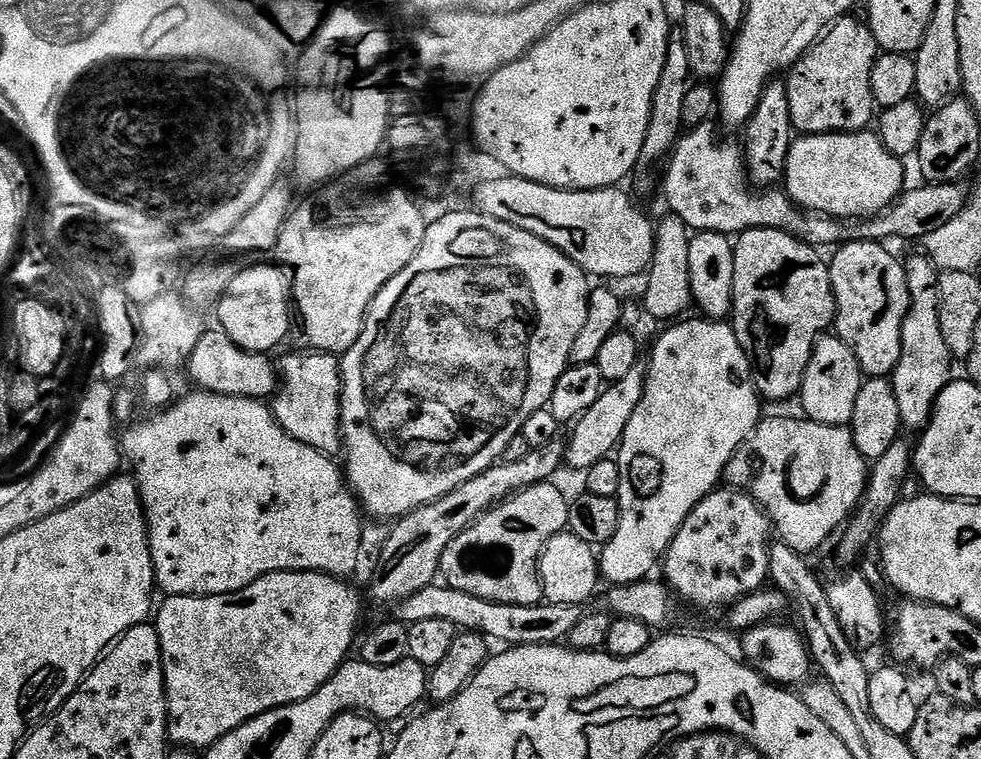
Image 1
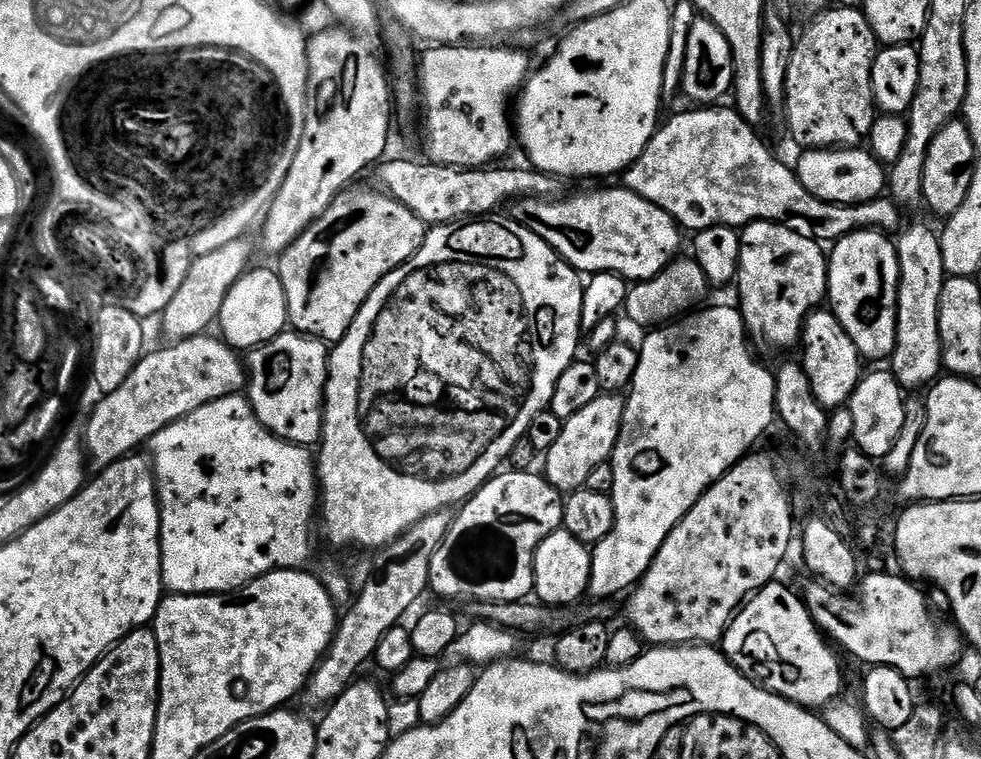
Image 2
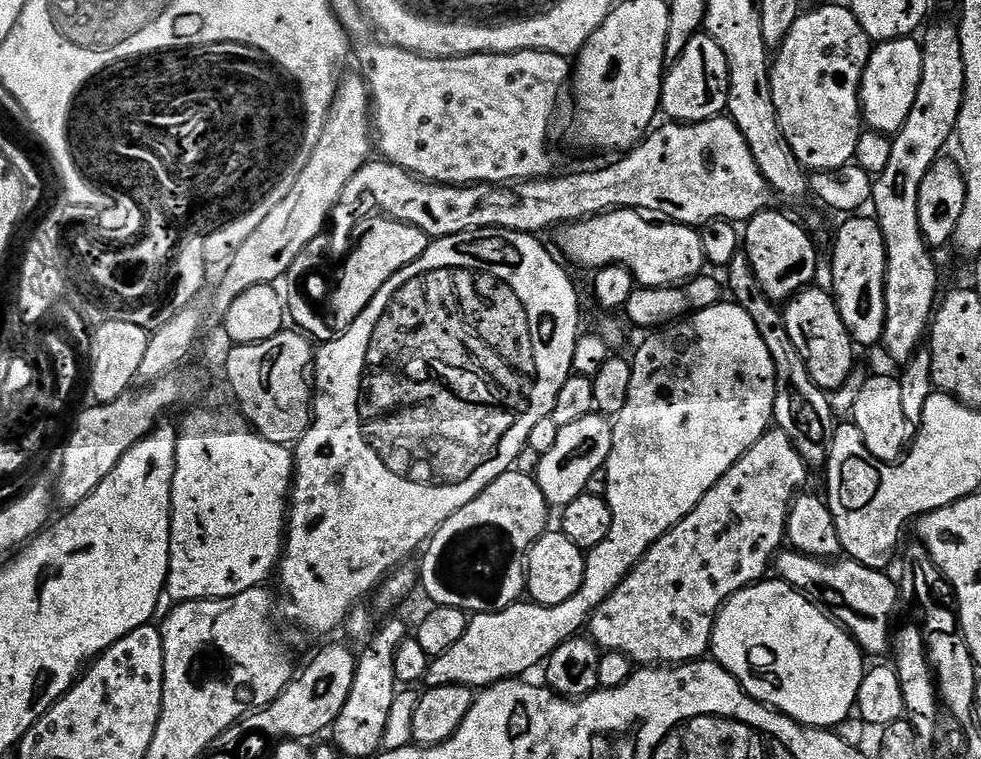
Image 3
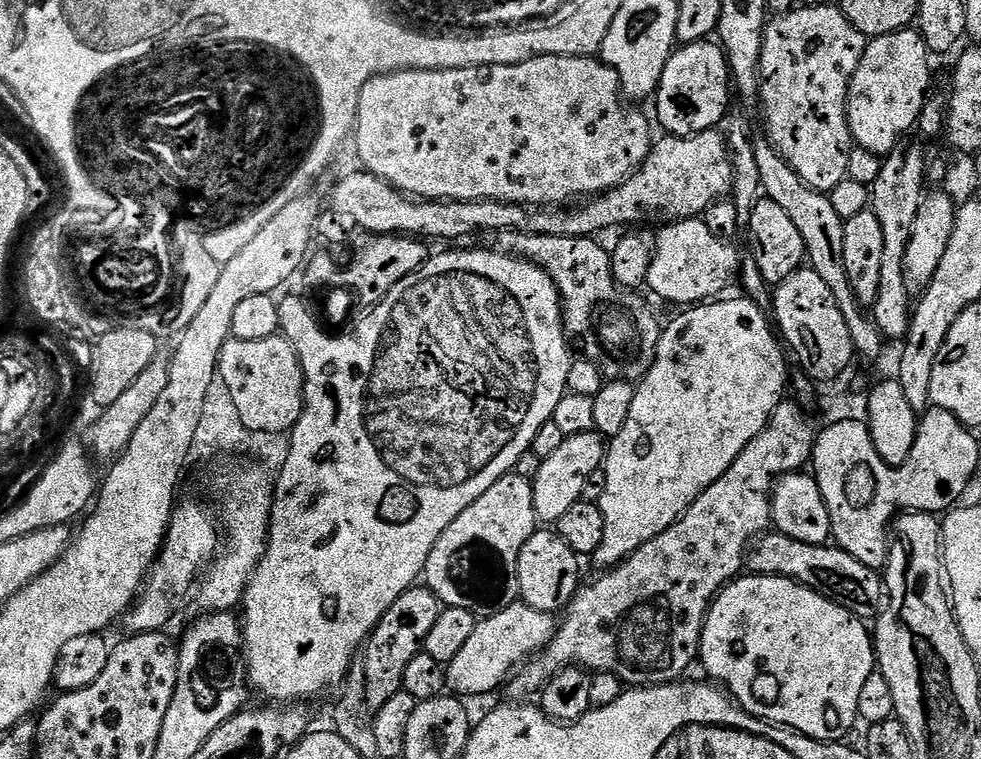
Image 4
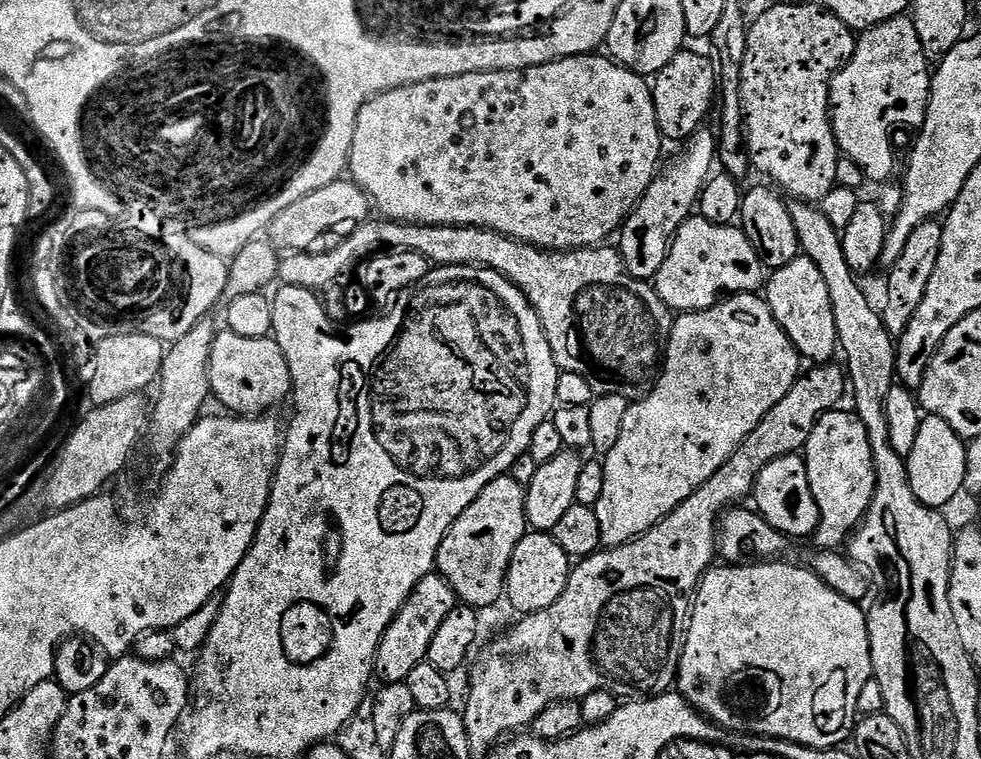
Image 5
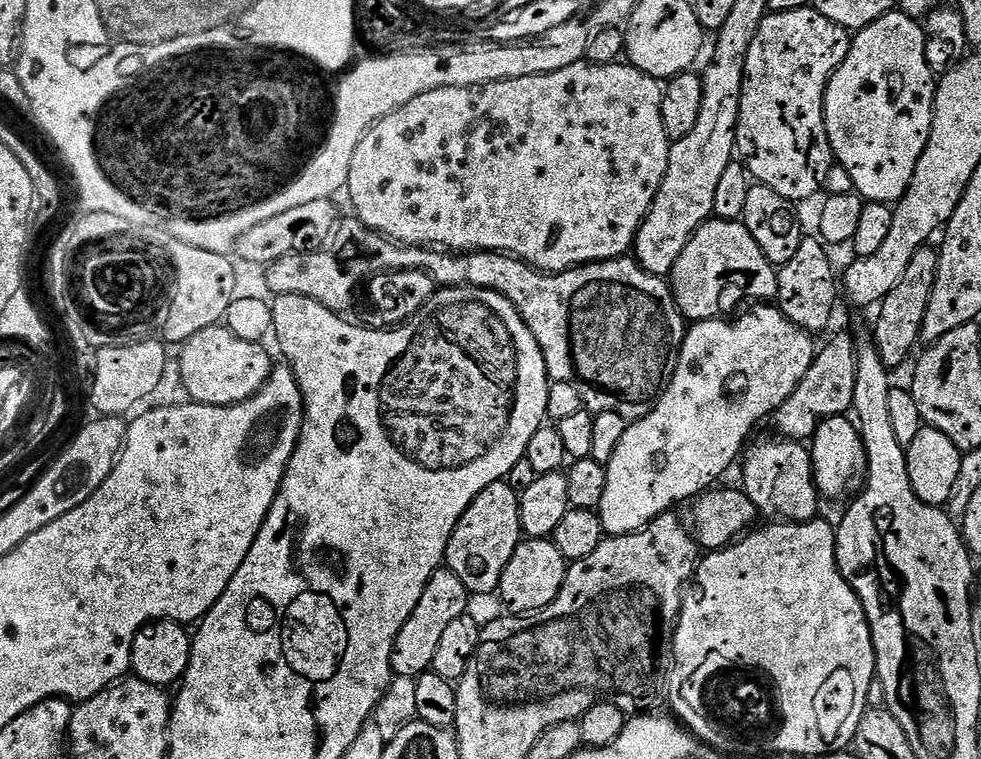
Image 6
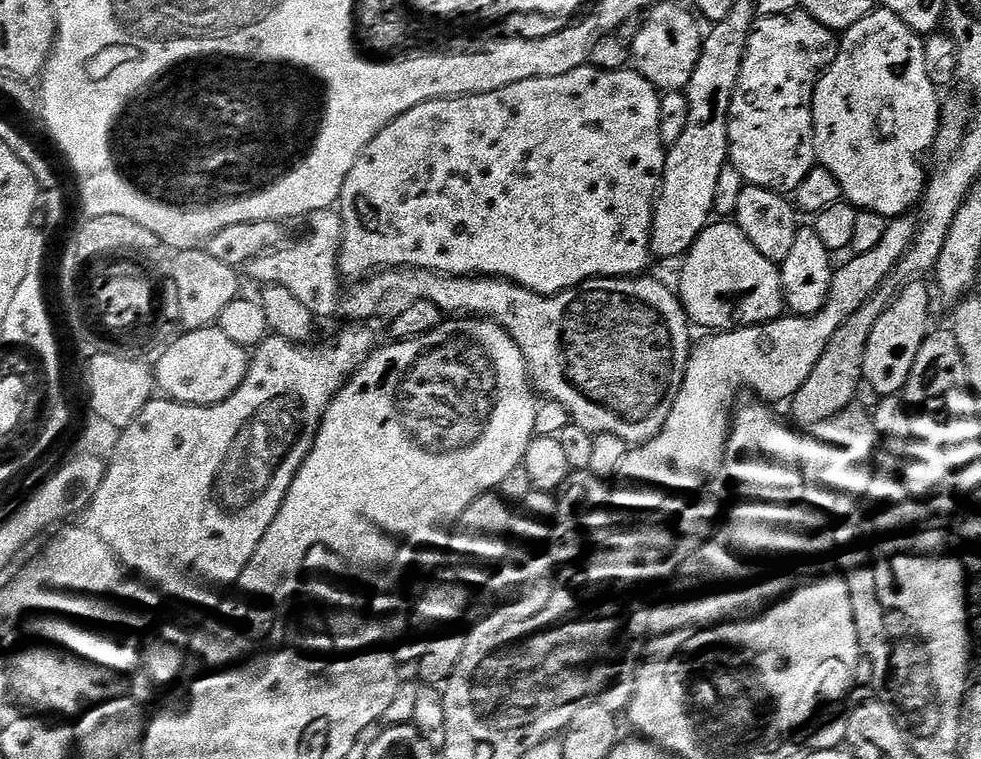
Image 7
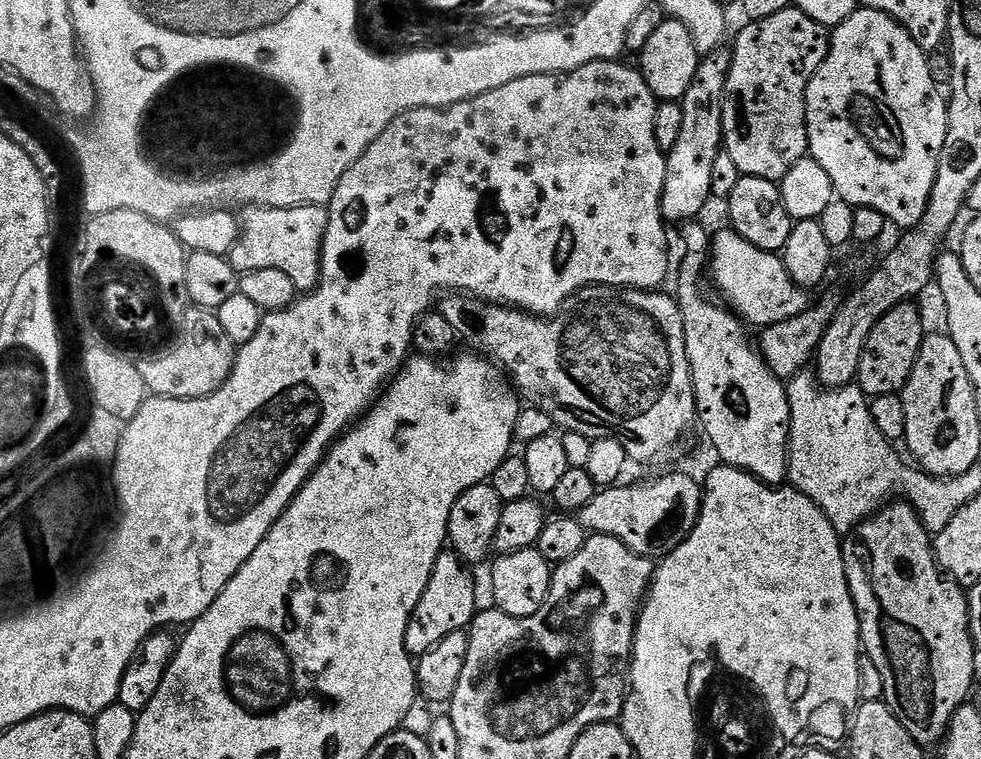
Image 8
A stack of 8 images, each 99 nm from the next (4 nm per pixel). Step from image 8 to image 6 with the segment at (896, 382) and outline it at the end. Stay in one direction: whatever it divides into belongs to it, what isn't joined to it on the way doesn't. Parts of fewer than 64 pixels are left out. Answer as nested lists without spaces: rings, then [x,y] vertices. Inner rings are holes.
[[[925,246],[910,258],[910,266],[902,273],[902,279],[886,298],[878,305],[880,317],[876,320],[876,332],[874,339],[878,354],[882,354],[882,362],[890,370],[896,370],[899,364],[908,360],[912,351],[917,351],[920,344],[920,331],[922,330],[922,318],[926,318],[926,306],[930,306],[930,294],[934,290],[934,282],[938,274],[938,262],[940,253],[935,247]]]

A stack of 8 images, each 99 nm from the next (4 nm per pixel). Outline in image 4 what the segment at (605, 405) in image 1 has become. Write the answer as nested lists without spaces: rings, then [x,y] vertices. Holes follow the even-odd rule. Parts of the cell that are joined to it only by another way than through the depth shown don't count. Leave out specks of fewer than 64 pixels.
[[[587,432],[586,434],[574,434],[566,436],[562,442],[562,446],[558,446],[558,450],[554,450],[554,454],[550,454],[550,458],[540,461],[540,469],[536,475],[536,479],[532,481],[532,493],[534,494],[534,510],[536,511],[537,521],[546,523],[545,525],[555,525],[558,518],[562,518],[562,514],[566,514],[566,510],[570,510],[570,506],[574,506],[584,495],[584,487],[590,479],[590,474],[594,474],[594,470],[602,467],[604,457],[606,455],[606,440],[599,432]]]

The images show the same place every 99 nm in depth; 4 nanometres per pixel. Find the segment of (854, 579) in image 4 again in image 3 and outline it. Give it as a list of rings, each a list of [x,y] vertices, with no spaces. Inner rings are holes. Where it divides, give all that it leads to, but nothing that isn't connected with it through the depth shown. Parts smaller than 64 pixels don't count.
[[[784,550],[777,555],[774,561],[774,572],[785,585],[797,588],[812,603],[818,605],[833,620],[837,620],[849,634],[860,644],[860,649],[869,657],[880,656],[889,651],[894,640],[894,623],[892,624],[892,611],[898,605],[898,588],[887,575],[887,571],[860,564],[851,558],[836,558],[829,562],[818,556],[807,556],[805,552]]]

